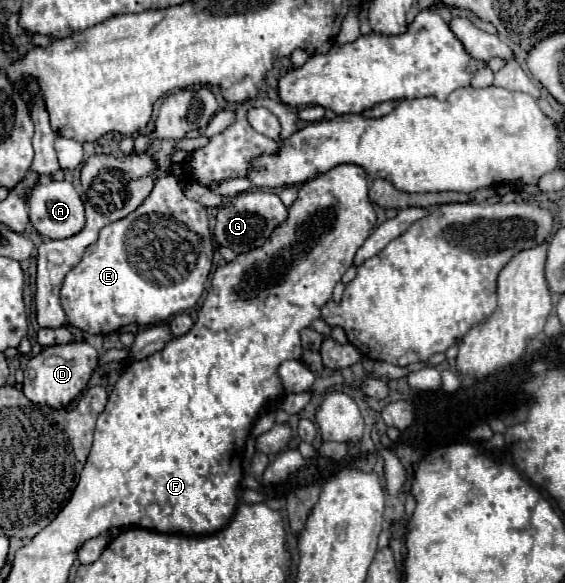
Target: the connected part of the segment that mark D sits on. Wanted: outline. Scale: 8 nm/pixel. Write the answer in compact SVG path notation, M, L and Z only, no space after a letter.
M73 341L67 345L45 347L39 355L31 357L23 369L23 393L29 401L37 405L47 405L51 409L65 409L89 383L97 369L97 351L85 341Z

